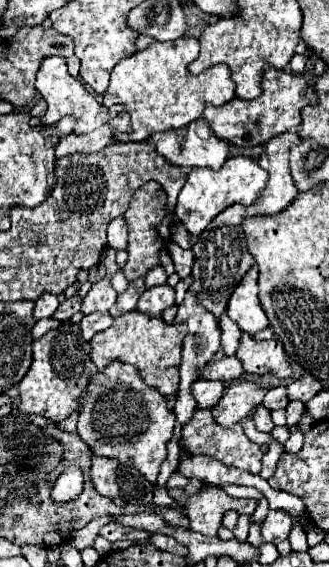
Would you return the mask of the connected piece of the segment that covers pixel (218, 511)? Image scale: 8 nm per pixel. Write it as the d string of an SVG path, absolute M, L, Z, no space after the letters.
M211 485L197 495L191 495L185 509L189 511L189 529L201 535L215 537L221 519L227 511L237 511L239 515L251 515L257 507L255 499L233 499L223 489Z

